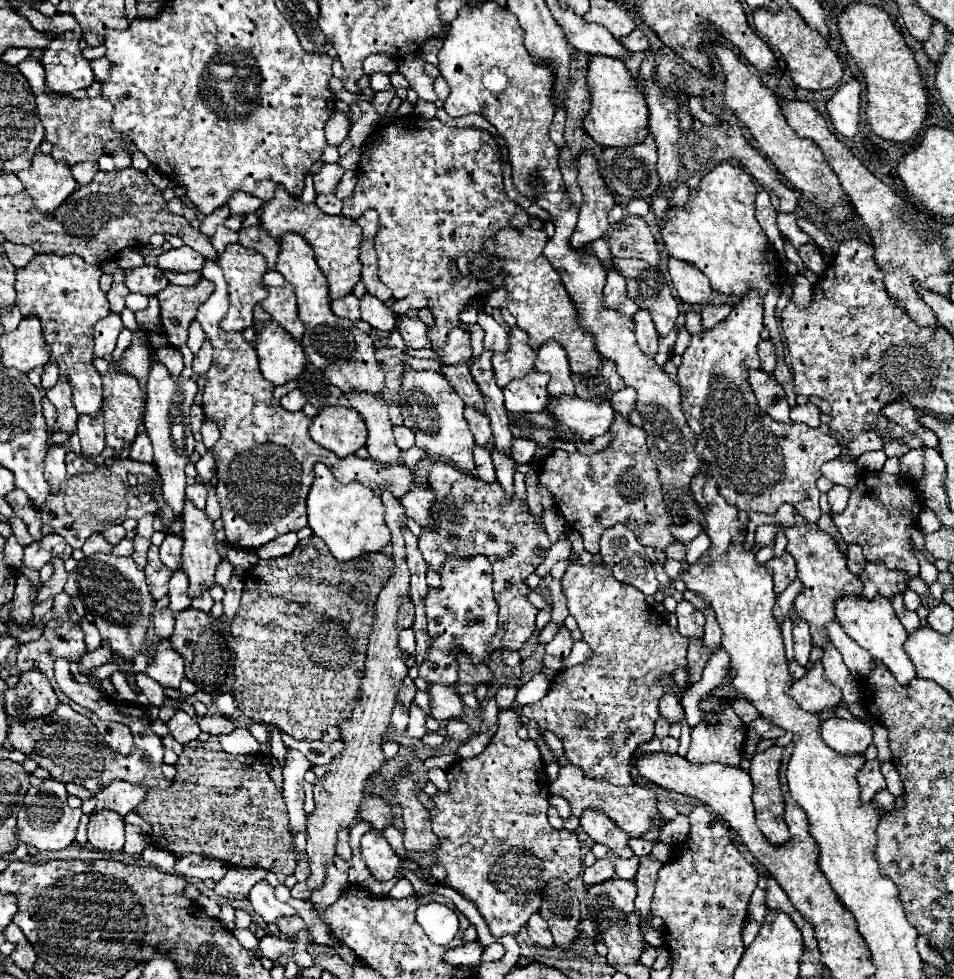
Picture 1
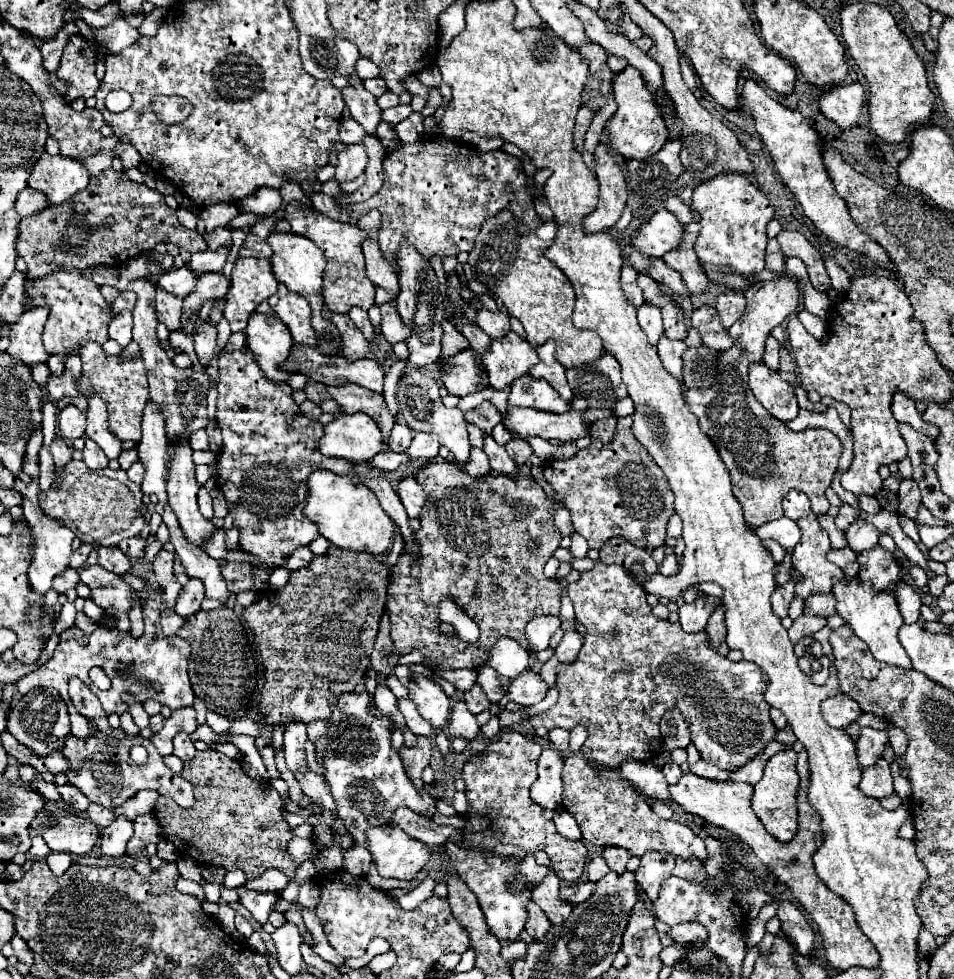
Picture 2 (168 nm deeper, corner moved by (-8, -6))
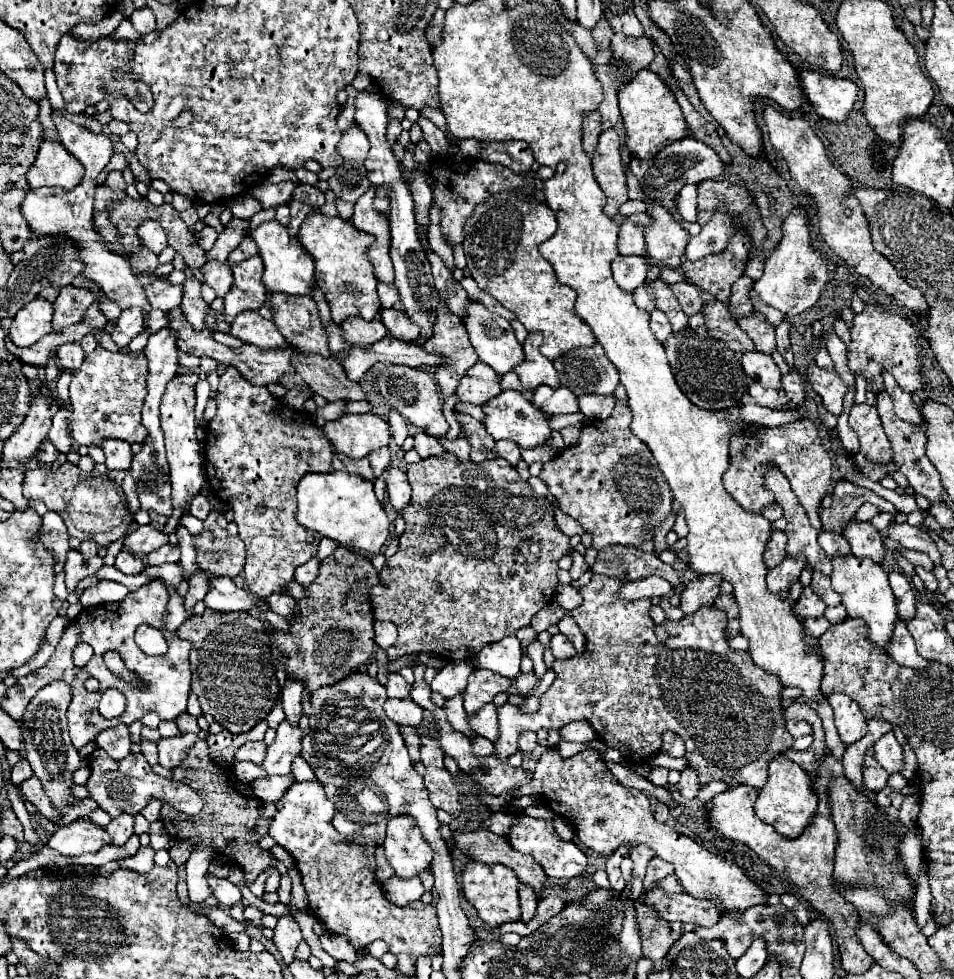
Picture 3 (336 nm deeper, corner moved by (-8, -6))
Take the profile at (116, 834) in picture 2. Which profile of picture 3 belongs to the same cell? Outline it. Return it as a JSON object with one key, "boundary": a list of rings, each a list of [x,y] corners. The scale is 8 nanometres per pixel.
{"boundary":[[[120,814],[120,816],[112,818],[112,822],[106,826],[106,832],[112,836],[112,844],[116,844],[116,846],[126,844],[128,838],[134,834],[132,826],[134,826],[134,818],[128,814]]]}

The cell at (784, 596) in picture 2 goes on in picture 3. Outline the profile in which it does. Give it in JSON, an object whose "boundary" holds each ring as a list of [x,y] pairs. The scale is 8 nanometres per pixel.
{"boundary":[[[796,554],[796,556],[786,556],[776,568],[772,568],[768,572],[768,588],[776,594],[790,590],[790,584],[800,576],[802,568],[804,568],[804,554]]]}

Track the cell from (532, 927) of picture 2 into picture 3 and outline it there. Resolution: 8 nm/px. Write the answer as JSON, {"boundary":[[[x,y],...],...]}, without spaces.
{"boundary":[[[520,882],[518,896],[520,896],[520,906],[522,906],[522,922],[530,922],[536,912],[536,906],[538,906],[538,894],[530,886]]]}

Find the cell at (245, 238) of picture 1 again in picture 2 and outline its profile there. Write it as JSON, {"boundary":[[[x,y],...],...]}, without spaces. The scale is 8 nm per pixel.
{"boundary":[[[248,234],[244,244],[240,246],[240,256],[254,256],[254,258],[272,258],[272,248],[264,238],[258,238],[256,234]]]}

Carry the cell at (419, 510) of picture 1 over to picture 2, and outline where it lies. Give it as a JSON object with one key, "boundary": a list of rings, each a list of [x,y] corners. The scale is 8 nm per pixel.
{"boundary":[[[404,478],[398,484],[398,496],[408,512],[408,518],[420,518],[420,510],[426,502],[424,486],[416,478]]]}

